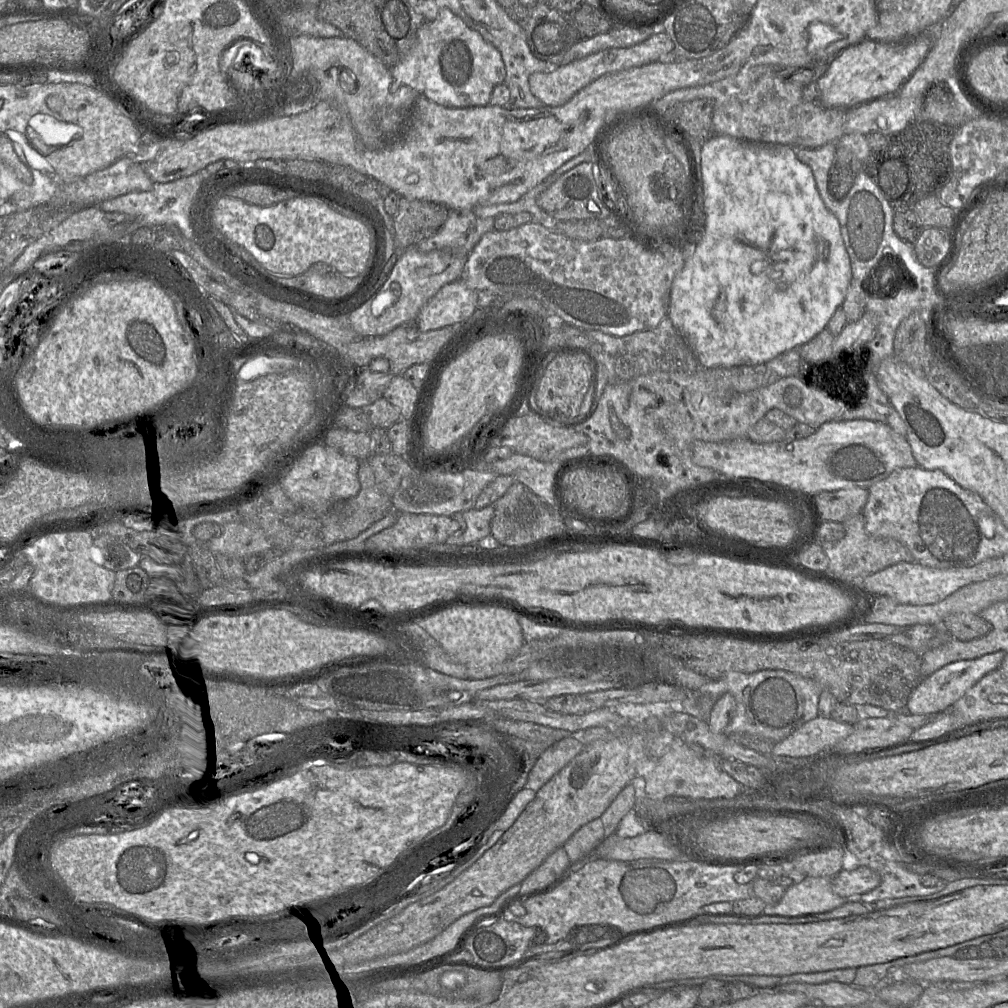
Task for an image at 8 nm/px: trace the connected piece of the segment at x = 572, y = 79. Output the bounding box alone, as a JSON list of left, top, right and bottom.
[529,32,673,107]

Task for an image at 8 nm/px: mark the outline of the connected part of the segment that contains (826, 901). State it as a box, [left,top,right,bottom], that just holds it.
[763,877,847,917]

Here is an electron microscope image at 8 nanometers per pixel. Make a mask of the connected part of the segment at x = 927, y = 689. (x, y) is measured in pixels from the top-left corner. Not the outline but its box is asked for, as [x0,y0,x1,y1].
[906,651,1005,714]

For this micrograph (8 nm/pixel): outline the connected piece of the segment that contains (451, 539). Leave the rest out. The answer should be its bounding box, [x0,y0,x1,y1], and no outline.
[445,505,494,546]

